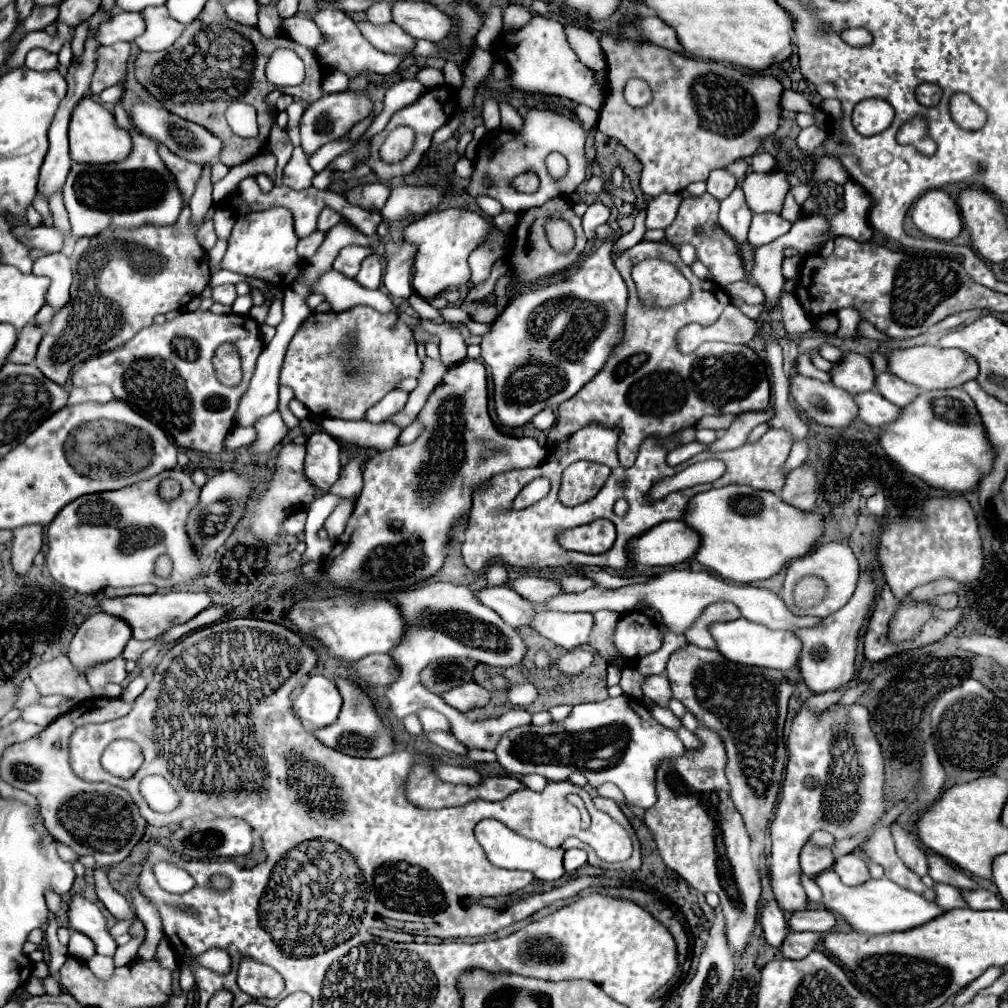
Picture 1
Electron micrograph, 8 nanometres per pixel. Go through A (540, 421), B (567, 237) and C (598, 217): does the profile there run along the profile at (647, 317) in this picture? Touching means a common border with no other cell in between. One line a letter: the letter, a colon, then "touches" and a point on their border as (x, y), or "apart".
A: touches (554, 420)
B: apart
C: apart

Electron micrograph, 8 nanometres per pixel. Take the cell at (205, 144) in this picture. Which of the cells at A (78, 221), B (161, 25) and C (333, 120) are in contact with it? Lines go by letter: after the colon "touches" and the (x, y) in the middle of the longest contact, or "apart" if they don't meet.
A: touches (145, 135)
B: apart
C: apart

